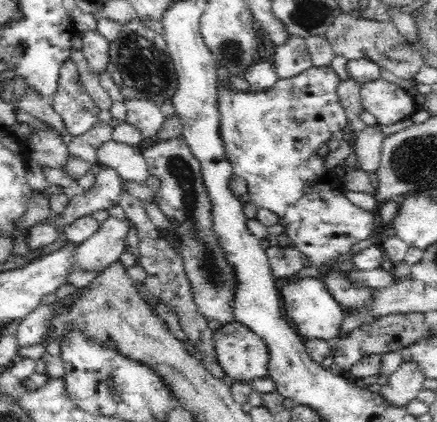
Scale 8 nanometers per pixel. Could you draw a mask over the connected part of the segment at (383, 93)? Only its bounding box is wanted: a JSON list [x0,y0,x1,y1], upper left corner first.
[361,77,421,126]

